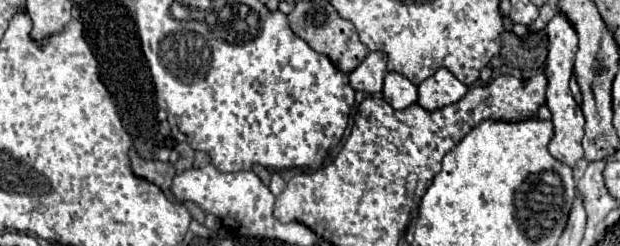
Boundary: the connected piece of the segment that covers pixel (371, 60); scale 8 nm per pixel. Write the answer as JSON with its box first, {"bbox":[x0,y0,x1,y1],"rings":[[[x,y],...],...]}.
{"bbox":[350,51,388,95],"rings":[[[380,51],[370,53],[352,73],[350,73],[350,87],[356,91],[364,91],[376,95],[382,91],[382,81],[386,77],[386,61],[388,57]]]}

